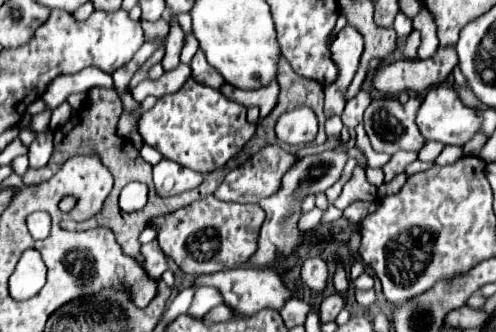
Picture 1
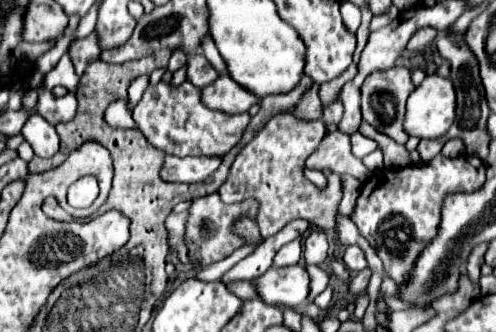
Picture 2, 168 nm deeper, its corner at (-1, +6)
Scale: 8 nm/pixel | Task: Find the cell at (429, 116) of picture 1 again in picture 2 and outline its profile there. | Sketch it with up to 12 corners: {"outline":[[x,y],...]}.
{"outline":[[426,75],[406,105],[406,131],[436,139],[454,123],[450,79]]}

